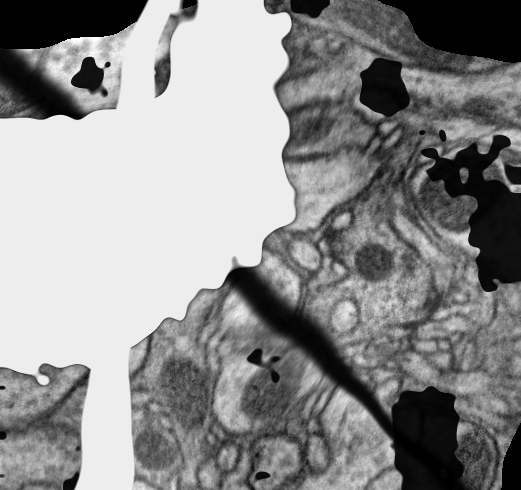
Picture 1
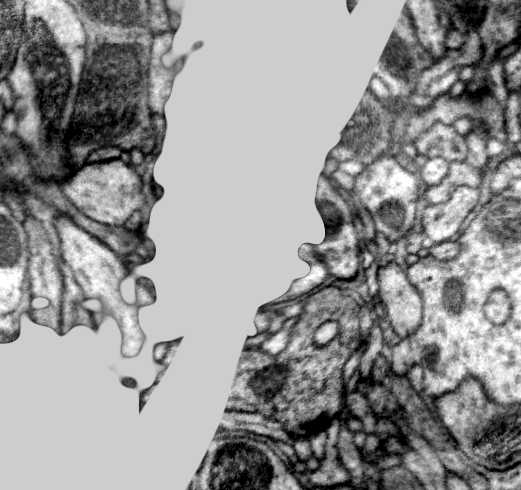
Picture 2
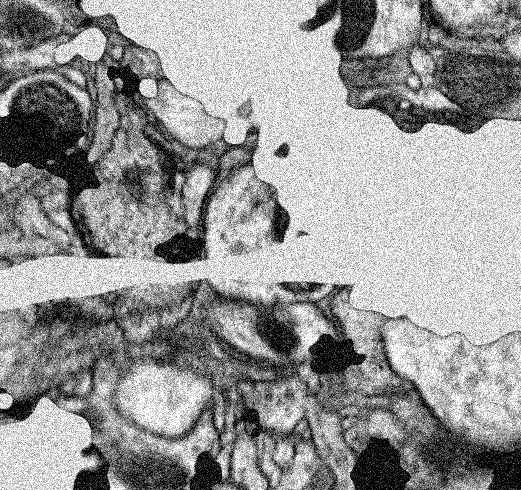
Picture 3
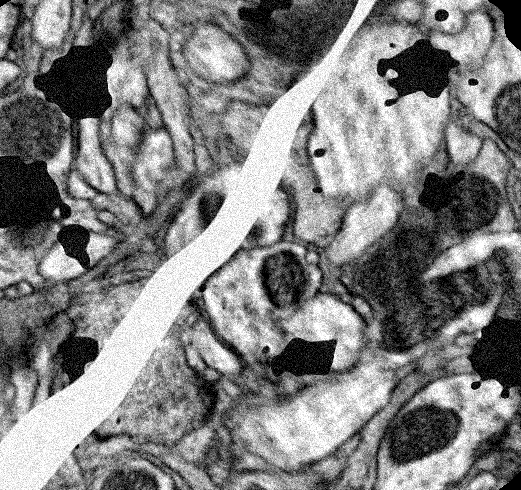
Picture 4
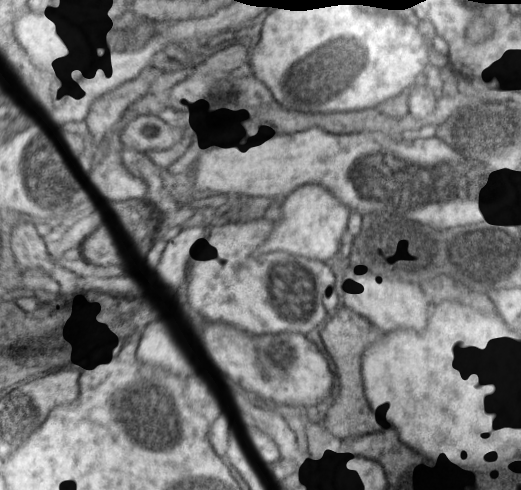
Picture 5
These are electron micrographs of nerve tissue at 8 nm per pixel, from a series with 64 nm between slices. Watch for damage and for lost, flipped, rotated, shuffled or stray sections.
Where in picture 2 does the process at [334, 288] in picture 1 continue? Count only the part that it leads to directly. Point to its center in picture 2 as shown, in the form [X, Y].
[304, 387]

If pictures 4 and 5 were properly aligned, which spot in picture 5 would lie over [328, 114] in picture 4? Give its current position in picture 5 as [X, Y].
[412, 424]

